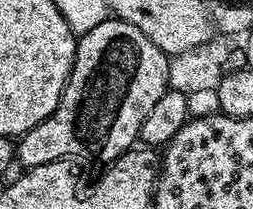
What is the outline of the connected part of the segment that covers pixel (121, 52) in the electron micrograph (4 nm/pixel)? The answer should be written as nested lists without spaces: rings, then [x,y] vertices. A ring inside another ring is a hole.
[[[108,16],[89,32],[85,32],[75,44],[75,63],[63,89],[57,108],[41,124],[37,124],[17,142],[17,162],[30,168],[75,158],[96,158],[102,164],[110,164],[136,145],[141,126],[161,96],[169,89],[168,55],[163,53],[145,32],[133,28],[133,24]]]

